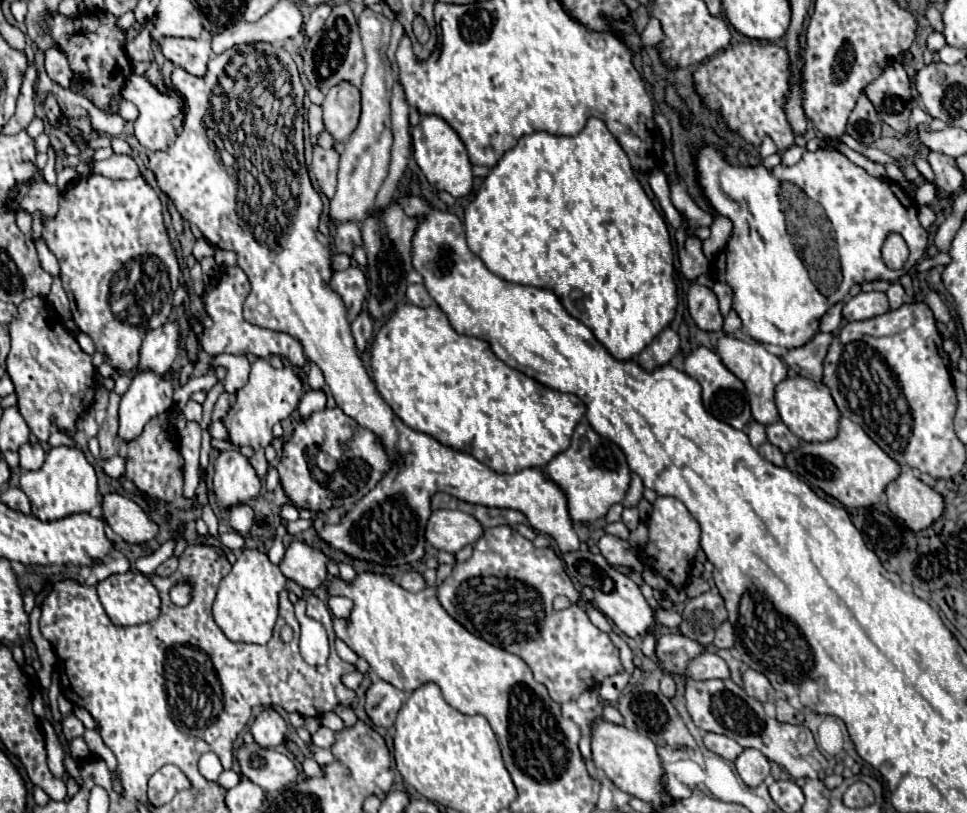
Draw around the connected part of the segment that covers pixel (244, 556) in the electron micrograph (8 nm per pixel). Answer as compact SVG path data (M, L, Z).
M242 549L236 563L232 565L232 571L220 581L218 595L212 607L214 619L222 633L230 641L256 645L268 643L278 617L278 595L284 585L286 577L274 563L270 563L266 553L260 553L258 549Z

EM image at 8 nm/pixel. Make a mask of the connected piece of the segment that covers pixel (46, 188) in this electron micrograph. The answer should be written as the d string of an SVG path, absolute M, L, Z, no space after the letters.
M38 177L18 207L26 209L28 213L40 211L42 217L46 217L46 215L54 215L54 211L58 211L58 197L60 197L58 187L46 183L44 177Z

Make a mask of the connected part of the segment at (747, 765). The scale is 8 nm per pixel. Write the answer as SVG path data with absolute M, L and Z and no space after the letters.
M744 749L736 761L736 771L748 787L756 787L770 773L770 761L758 749Z

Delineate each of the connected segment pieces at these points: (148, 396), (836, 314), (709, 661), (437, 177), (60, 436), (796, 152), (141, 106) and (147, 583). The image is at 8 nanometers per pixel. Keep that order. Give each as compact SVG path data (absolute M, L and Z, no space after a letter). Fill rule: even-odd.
M144 369L136 373L130 389L122 395L120 401L120 437L124 441L136 439L154 415L170 411L174 403L172 393L172 371L158 375L152 369Z
M836 303L836 305L832 305L832 307L824 313L824 317L820 319L820 331L822 331L822 333L836 333L836 331L838 331L838 327L840 327L840 323L842 323L842 315L840 315L842 305L844 305L844 303Z
M708 651L708 653L702 653L700 657L690 661L686 675L694 677L698 681L702 681L702 679L726 679L726 677L730 677L730 669L722 657Z
M424 115L422 121L412 129L412 149L420 171L428 183L438 191L448 191L452 197L464 197L472 189L472 163L458 133L440 117Z
M61 432L53 433L48 439L48 444L51 447L58 447L60 445L66 445L69 447L78 446L78 444L76 443L76 441L73 438L71 438Z
M792 145L792 147L788 147L788 149L782 153L782 165L794 165L794 163L798 163L800 157L804 155L804 151L806 151L806 147L802 147L802 145Z
M132 73L130 79L126 79L126 87L122 89L122 97L128 99L128 101L132 101L138 107L138 111L140 111L140 117L134 123L134 135L136 135L138 143L142 145L142 149L148 155L154 153L154 151L158 151L158 149L166 149L170 143L174 143L176 131L174 131L174 125L172 125L172 117L176 117L180 113L178 95L158 91L144 77Z
M126 571L122 575L110 575L104 581L98 581L96 585L98 597L102 601L102 607L112 623L116 625L140 625L156 619L160 615L160 593L152 585L150 577L146 577L140 571Z

